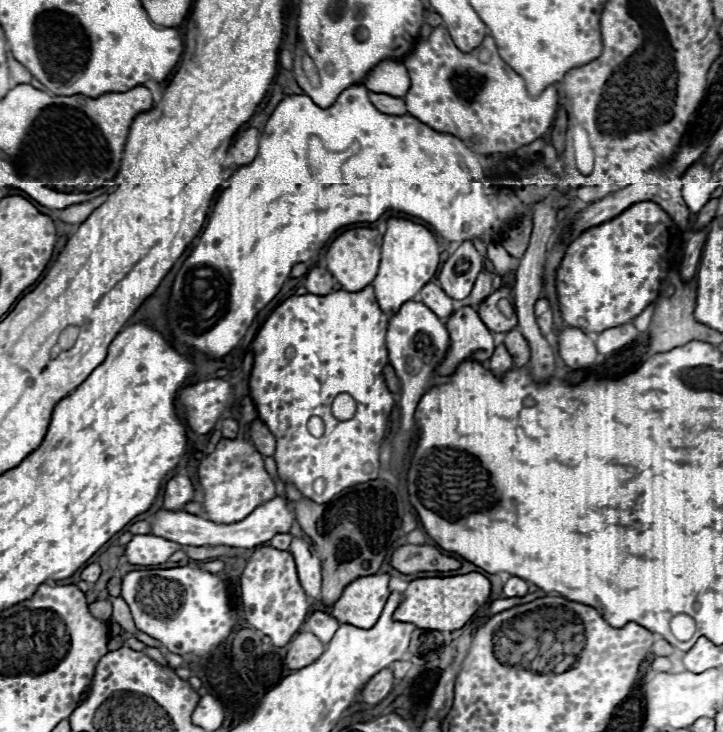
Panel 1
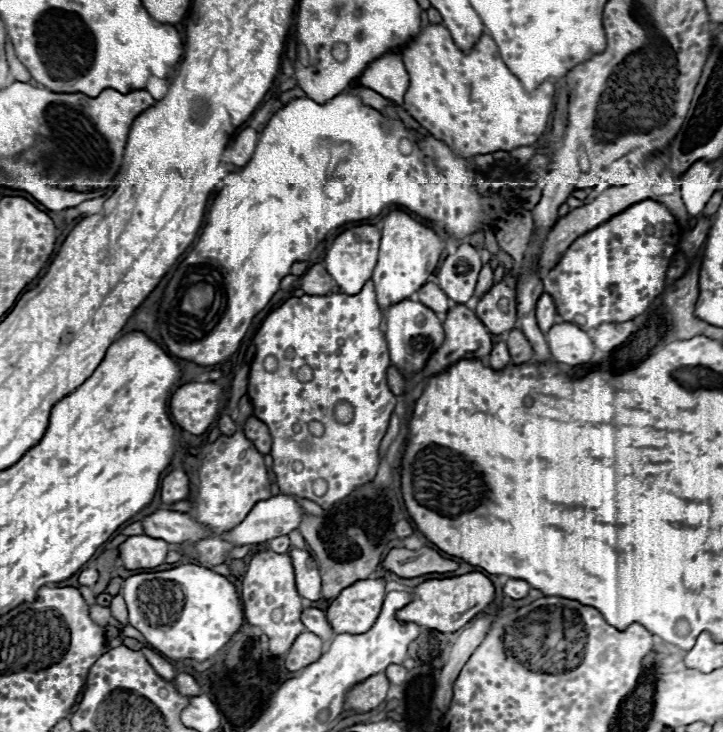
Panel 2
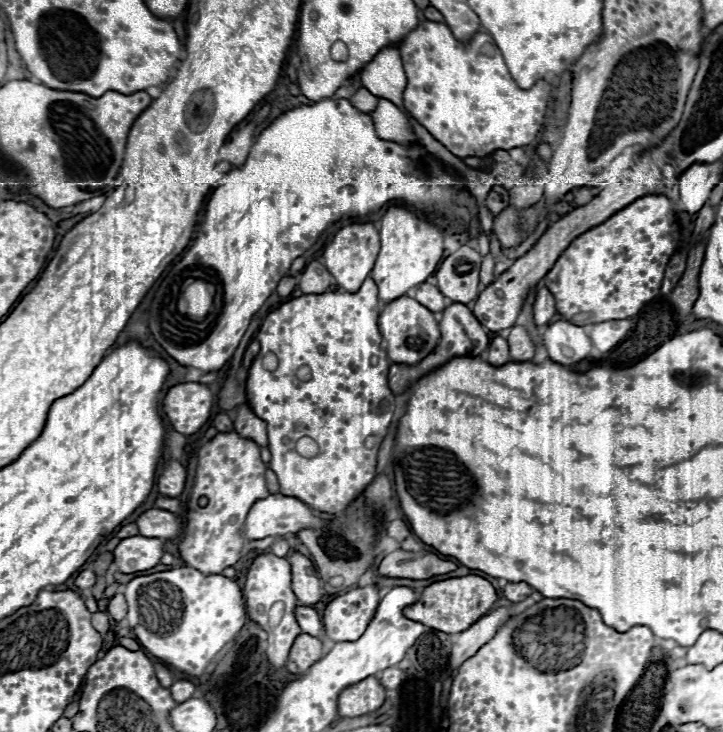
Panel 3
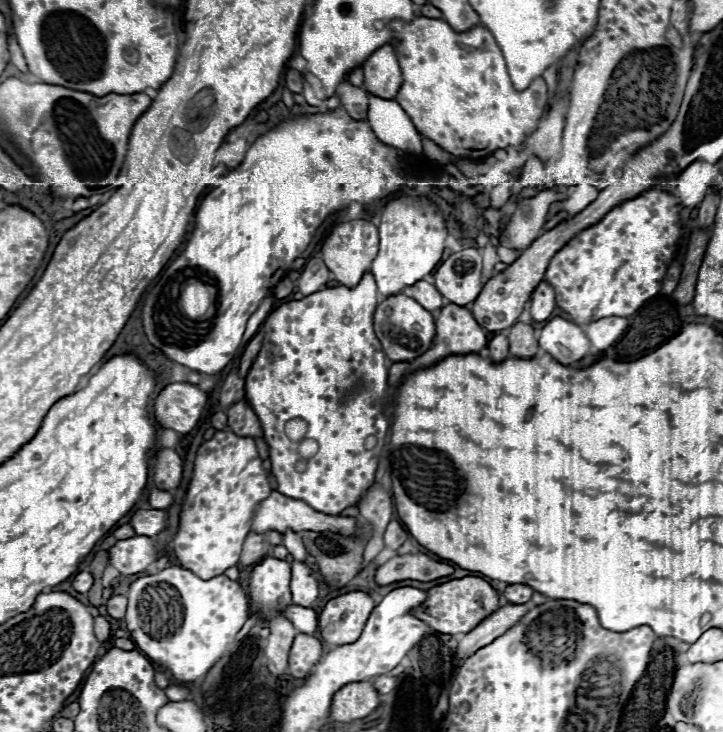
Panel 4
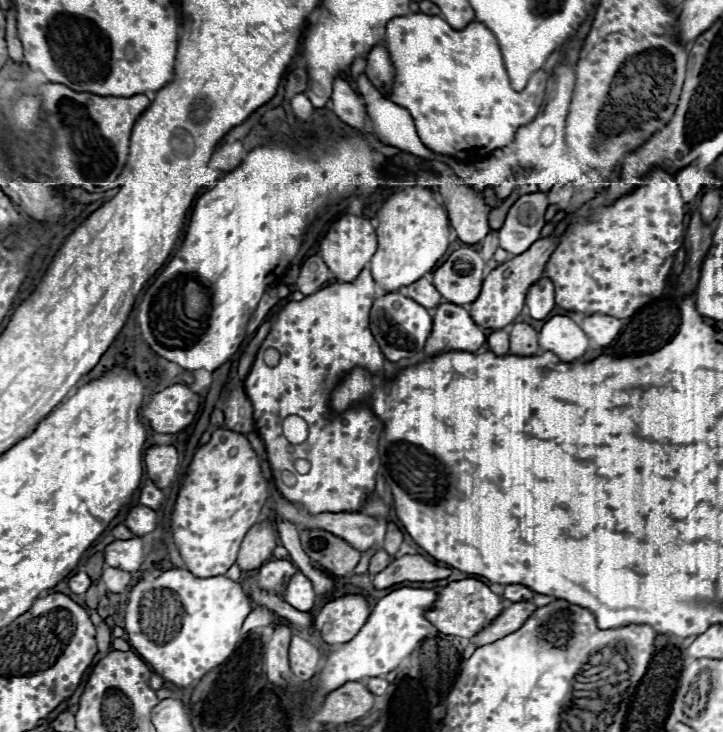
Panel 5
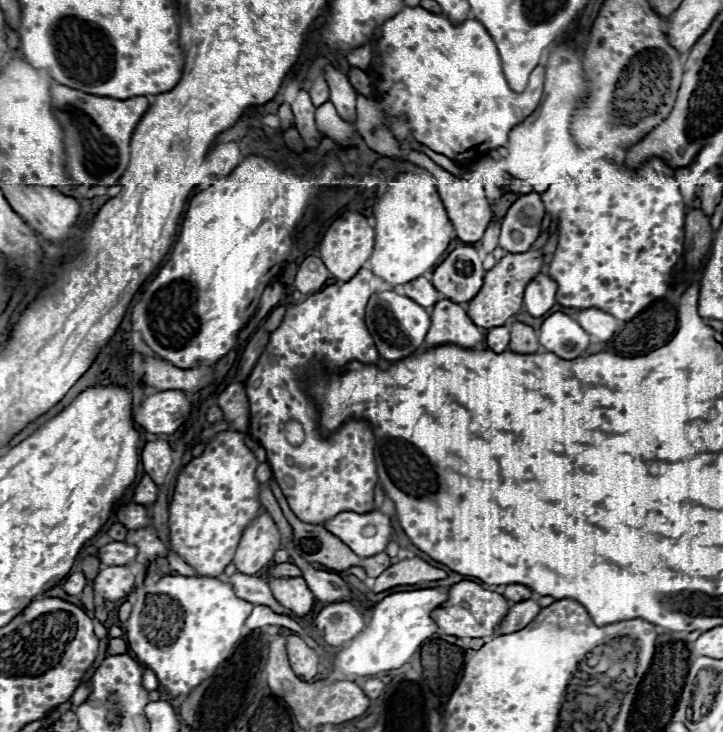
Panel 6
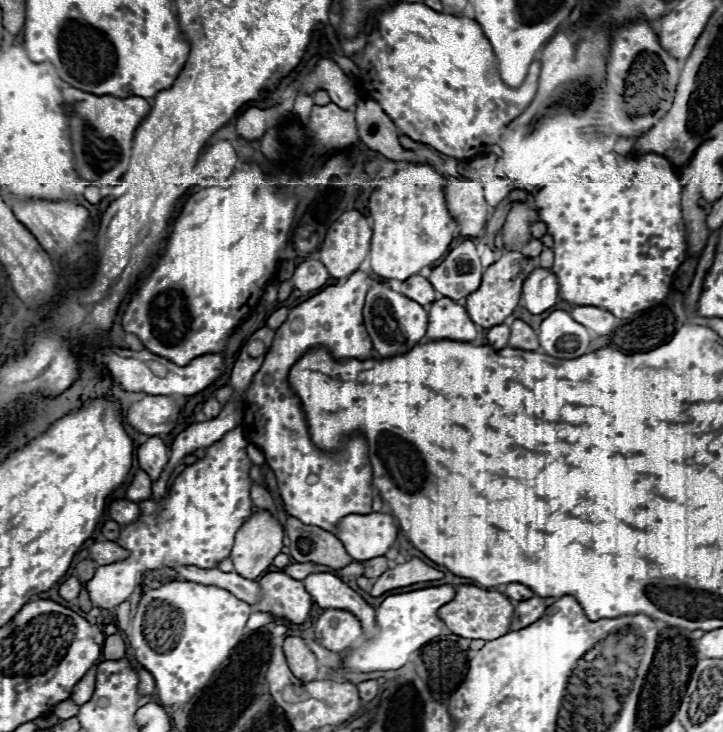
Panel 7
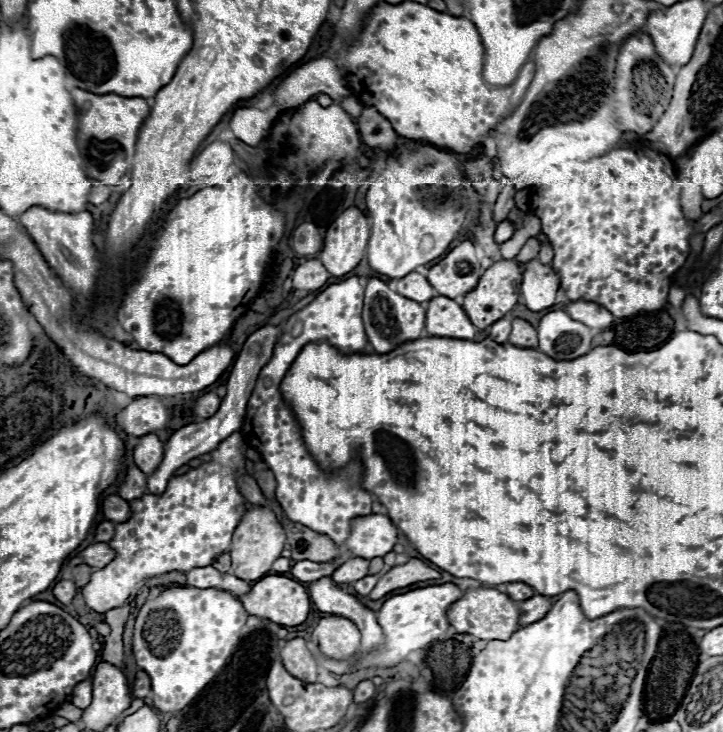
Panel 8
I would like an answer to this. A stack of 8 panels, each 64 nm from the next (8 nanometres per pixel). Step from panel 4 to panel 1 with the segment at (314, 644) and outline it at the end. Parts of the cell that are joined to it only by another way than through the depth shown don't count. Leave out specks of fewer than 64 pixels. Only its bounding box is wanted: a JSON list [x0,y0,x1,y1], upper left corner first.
[286,632,324,670]

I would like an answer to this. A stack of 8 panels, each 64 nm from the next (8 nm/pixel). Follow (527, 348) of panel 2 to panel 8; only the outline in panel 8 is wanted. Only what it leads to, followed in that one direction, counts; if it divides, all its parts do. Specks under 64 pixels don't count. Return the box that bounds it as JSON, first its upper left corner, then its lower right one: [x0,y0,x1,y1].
[508,318,538,348]

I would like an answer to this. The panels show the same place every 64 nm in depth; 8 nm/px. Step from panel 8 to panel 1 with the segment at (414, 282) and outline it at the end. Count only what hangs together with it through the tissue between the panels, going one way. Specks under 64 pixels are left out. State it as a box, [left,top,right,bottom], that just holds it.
[414,282,454,318]

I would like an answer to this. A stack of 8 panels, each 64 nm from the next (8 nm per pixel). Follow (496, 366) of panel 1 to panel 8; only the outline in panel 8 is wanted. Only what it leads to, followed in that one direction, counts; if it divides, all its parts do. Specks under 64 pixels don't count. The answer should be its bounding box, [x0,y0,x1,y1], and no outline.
[490,318,510,344]

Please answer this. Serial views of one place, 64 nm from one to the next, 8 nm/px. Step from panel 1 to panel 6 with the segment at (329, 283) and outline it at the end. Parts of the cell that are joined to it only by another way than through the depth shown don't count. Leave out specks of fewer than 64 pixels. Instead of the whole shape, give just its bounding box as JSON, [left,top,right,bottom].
[294,256,330,294]

